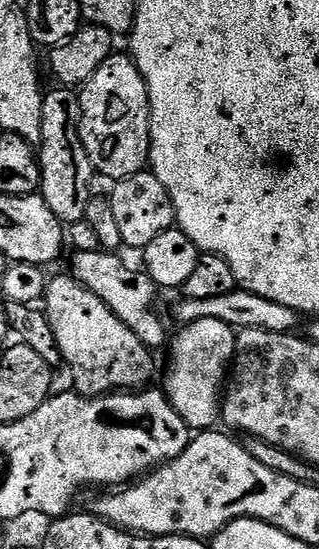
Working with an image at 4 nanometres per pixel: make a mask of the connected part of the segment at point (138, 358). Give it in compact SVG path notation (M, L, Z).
M72 275L57 276L54 280L52 277L46 283L43 311L51 322L51 330L55 330L55 342L59 342L64 367L69 367L73 375L72 387L81 395L107 396L118 390L137 390L152 374L154 353L143 342L139 342L139 338L135 338L133 331L105 305L103 298L95 298L95 294L91 294L91 290L84 288Z

